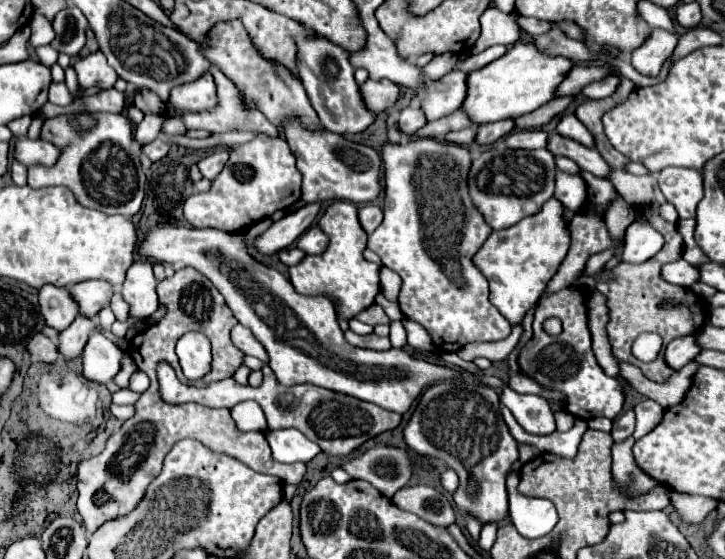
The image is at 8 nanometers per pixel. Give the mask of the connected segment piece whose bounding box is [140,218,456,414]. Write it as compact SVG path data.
M270 218L260 220L250 226L244 236L214 228L198 230L190 226L158 226L146 234L146 240L140 244L140 254L148 260L164 262L175 271L190 266L204 274L220 290L234 318L242 326L250 328L254 338L262 342L268 352L268 366L284 386L310 382L326 390L372 402L390 412L404 414L424 388L438 380L456 376L450 368L416 360L398 348L376 352L348 344L344 334L340 334L336 310L326 296L298 294L278 270L256 262L248 254L246 248L250 240L262 234L270 224Z

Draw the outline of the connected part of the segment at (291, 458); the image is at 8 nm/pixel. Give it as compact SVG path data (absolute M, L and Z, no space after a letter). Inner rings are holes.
M294 428L268 432L266 440L272 448L272 458L276 462L286 462L286 464L310 462L316 454L320 454L320 448L314 442L310 442L300 430Z

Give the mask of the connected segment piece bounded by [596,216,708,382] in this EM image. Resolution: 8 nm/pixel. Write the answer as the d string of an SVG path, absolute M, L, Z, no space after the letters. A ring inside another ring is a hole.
M652 216L652 226L664 236L664 248L654 258L650 258L644 264L636 264L634 266L634 264L621 261L616 268L612 268L612 272L616 276L614 282L608 282L608 284L606 282L598 282L596 290L606 296L606 306L608 306L608 316L610 316L606 332L608 332L608 340L610 340L614 358L618 362L630 362L630 364L638 366L642 370L642 374L646 378L654 380L654 382L664 382L674 372L664 362L664 350L660 350L656 360L644 364L644 362L632 358L632 352L630 352L632 342L642 332L656 332L656 334L662 336L662 348L664 348L670 340L674 340L678 336L688 336L688 334L694 334L696 330L700 330L702 324L706 322L708 310L704 308L704 300L700 300L690 288L682 288L682 286L674 286L674 284L662 282L660 268L666 262L674 262L674 260L678 260L682 256L682 236L678 234L674 224L668 224L662 218L658 218L658 216ZM668 298L678 300L678 306L670 308L670 310L660 310L658 304L662 300L668 300Z

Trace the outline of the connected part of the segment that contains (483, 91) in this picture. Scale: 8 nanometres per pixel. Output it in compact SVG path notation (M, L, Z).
M514 44L502 58L468 74L468 90L460 110L470 118L472 124L490 124L518 118L552 100L556 86L564 80L570 68L572 62L564 56L546 56L532 44Z

